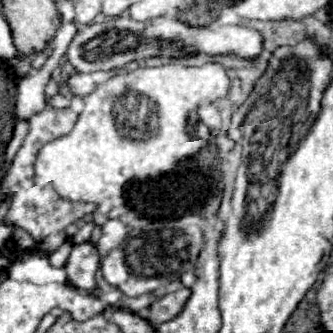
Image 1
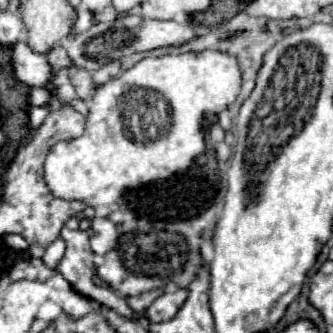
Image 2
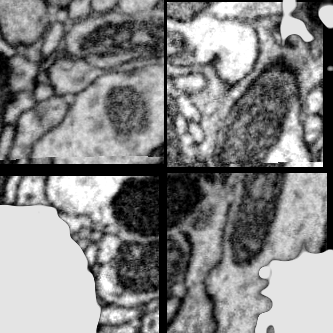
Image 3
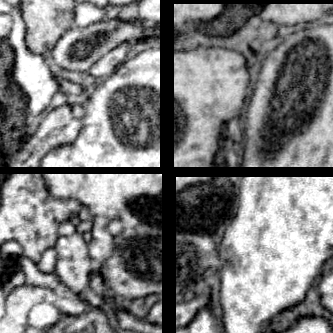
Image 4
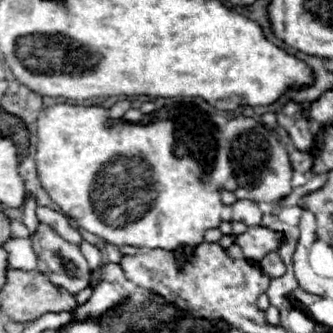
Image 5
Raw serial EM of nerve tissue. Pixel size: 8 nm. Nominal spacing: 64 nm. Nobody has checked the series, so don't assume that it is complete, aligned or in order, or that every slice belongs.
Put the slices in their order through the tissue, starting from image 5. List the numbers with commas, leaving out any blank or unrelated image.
5, 4, 2, 1, 3

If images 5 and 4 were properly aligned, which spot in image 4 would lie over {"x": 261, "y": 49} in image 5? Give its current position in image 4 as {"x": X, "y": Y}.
{"x": 277, "y": 288}

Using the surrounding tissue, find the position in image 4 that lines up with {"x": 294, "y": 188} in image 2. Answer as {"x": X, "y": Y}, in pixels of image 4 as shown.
{"x": 303, "y": 198}

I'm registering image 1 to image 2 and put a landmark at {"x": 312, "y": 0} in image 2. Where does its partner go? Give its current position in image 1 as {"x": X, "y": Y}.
{"x": 304, "y": 2}

